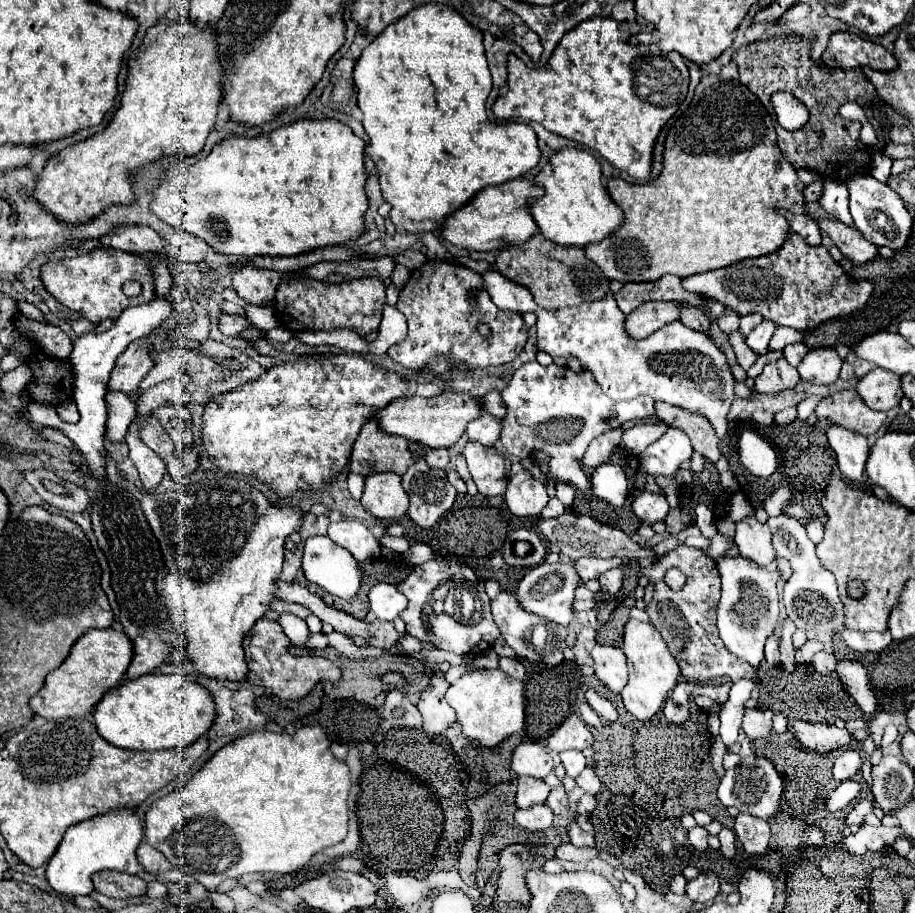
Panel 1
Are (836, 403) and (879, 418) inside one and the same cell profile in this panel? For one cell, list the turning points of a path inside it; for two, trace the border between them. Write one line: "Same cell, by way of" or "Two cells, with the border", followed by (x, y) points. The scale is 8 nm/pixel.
Same cell, by way of (857, 408)

